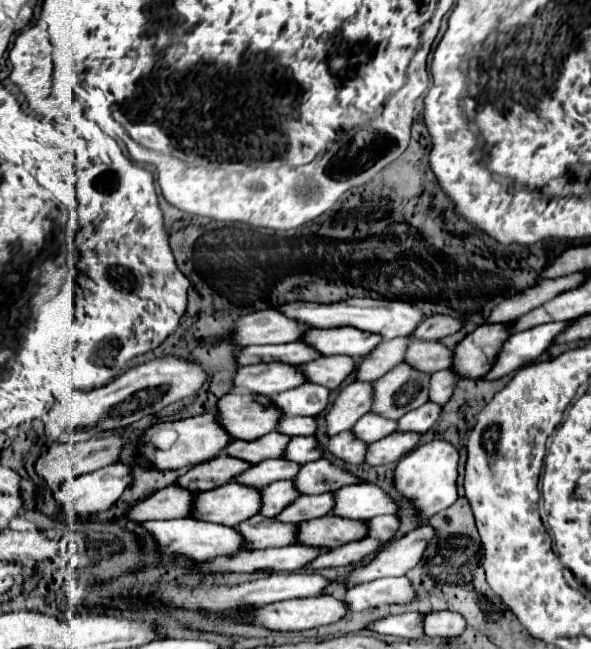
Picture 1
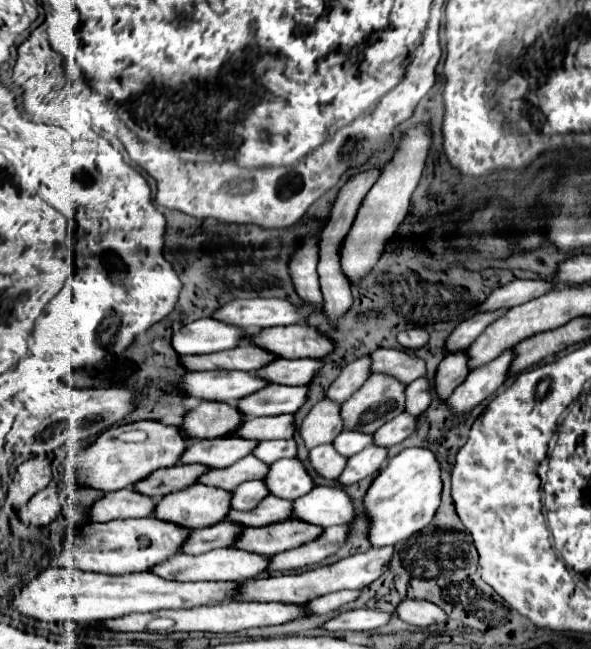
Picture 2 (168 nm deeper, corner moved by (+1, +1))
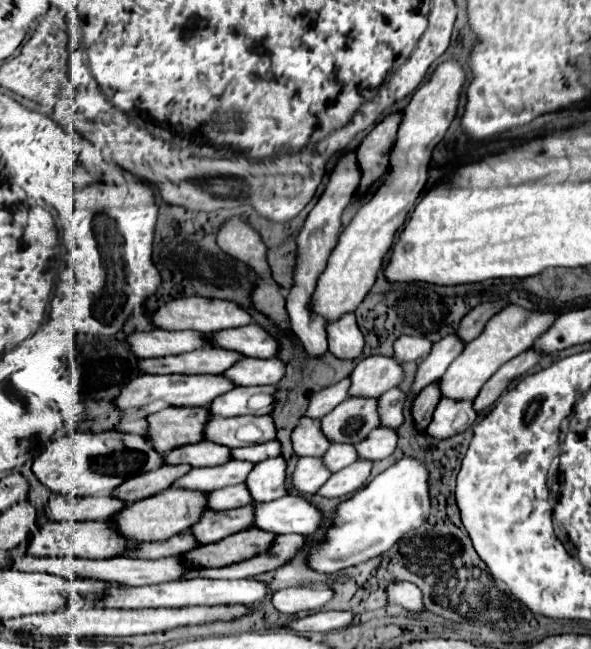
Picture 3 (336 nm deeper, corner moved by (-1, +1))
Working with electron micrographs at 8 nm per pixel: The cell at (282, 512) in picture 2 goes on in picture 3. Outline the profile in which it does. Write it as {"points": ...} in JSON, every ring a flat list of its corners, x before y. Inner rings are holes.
{"points":[[247,504,233,510,207,510,205,516,191,528,199,544,219,542,235,532,247,530,255,520,255,504]]}

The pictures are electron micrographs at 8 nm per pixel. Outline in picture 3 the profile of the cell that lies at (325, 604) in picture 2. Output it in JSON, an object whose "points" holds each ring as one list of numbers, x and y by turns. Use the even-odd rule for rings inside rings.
{"points":[[285,588,285,590,277,590,273,594,273,606,281,612,281,614,289,614,289,616,297,616,297,614,305,614,305,612,317,612,321,610,331,598,333,598,333,590,331,588]]}

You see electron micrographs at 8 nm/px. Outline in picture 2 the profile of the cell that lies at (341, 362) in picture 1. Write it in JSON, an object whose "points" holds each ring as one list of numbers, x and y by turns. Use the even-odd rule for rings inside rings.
{"points":[[277,358,273,364,261,368,257,376,275,384,309,384,321,370,321,360,313,358,299,358,299,360,285,360]]}

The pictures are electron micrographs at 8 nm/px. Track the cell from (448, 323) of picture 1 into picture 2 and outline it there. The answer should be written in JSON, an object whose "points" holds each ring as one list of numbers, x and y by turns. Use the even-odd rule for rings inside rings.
{"points":[[413,328,413,330,405,330,397,334,397,342,405,348,405,350,419,350,429,342,429,334,423,328]]}

